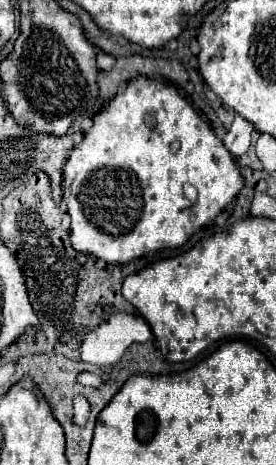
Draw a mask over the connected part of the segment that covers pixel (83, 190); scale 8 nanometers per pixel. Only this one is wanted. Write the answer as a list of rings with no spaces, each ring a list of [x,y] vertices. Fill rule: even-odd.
[[[136,77],[108,103],[106,111],[94,117],[92,129],[84,135],[82,143],[74,147],[64,167],[62,189],[72,219],[70,243],[76,251],[94,255],[110,265],[126,265],[150,251],[184,245],[196,231],[216,219],[242,187],[244,179],[234,157],[214,135],[210,123],[186,103],[176,87]],[[184,183],[198,189],[194,203],[184,197]]]

